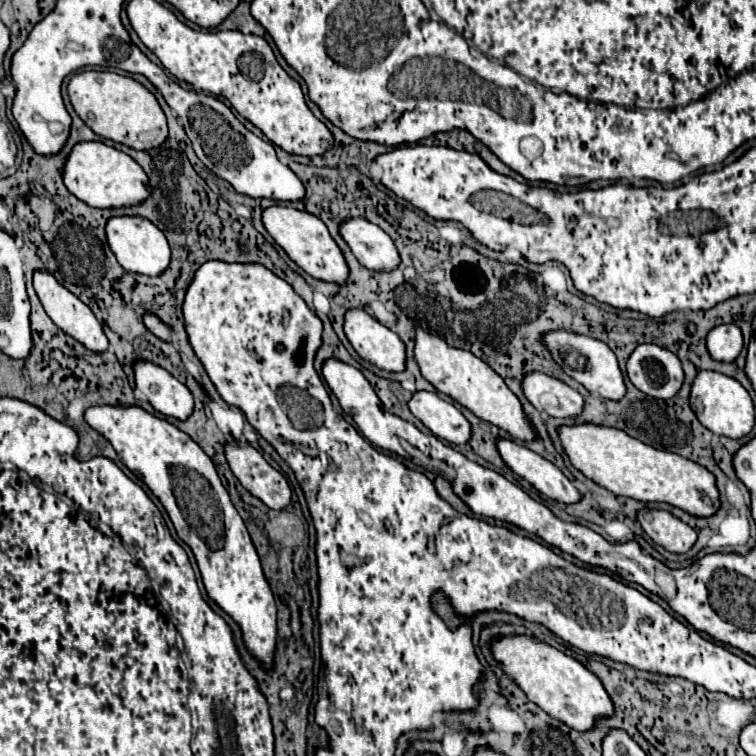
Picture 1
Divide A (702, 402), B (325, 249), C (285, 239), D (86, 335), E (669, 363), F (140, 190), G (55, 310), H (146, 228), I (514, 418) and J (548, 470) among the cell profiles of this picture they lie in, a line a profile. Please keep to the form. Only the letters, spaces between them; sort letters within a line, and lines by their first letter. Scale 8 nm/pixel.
A
B C
D G
E
F
H
I
J

